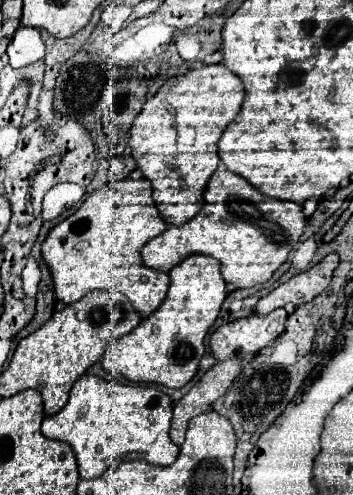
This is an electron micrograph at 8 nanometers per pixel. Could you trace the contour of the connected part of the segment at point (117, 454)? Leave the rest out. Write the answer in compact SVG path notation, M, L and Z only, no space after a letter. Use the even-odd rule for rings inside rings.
M82 375L70 389L66 407L44 419L42 435L68 443L76 455L80 479L94 479L106 469L134 459L160 467L172 465L178 457L178 447L168 437L170 419L172 399L166 393L154 387L122 385Z

